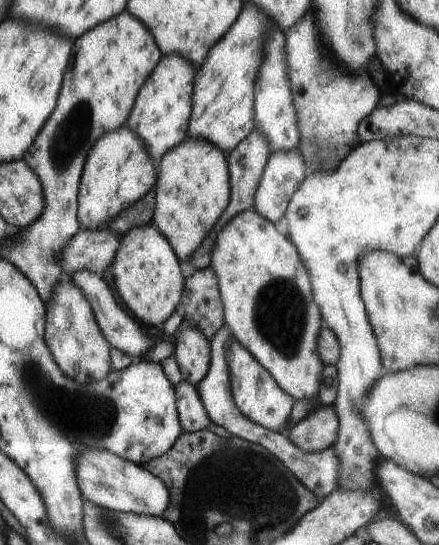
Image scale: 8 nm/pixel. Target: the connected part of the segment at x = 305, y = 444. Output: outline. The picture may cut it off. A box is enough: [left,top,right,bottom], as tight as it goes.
[285,404,339,452]

